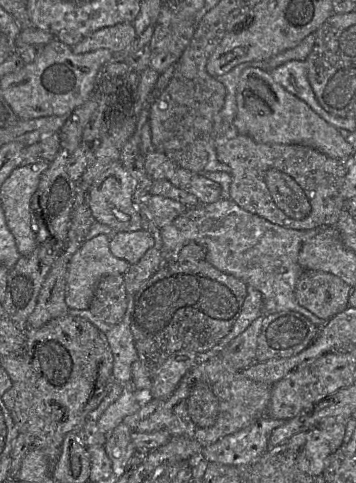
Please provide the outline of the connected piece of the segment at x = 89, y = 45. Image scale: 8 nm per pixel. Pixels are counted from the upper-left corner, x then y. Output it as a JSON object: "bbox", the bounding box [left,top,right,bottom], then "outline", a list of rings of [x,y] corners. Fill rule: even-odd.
{"bbox":[71,22,137,54],"outline":[[[132,22],[118,23],[96,30],[71,47],[74,54],[84,54],[98,49],[108,49],[112,53],[121,53],[137,38]]]}

